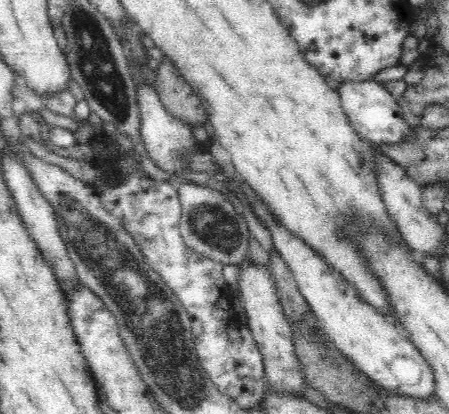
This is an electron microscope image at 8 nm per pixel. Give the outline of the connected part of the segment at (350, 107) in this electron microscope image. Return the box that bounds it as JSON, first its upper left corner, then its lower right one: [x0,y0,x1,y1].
[337,80,413,145]

